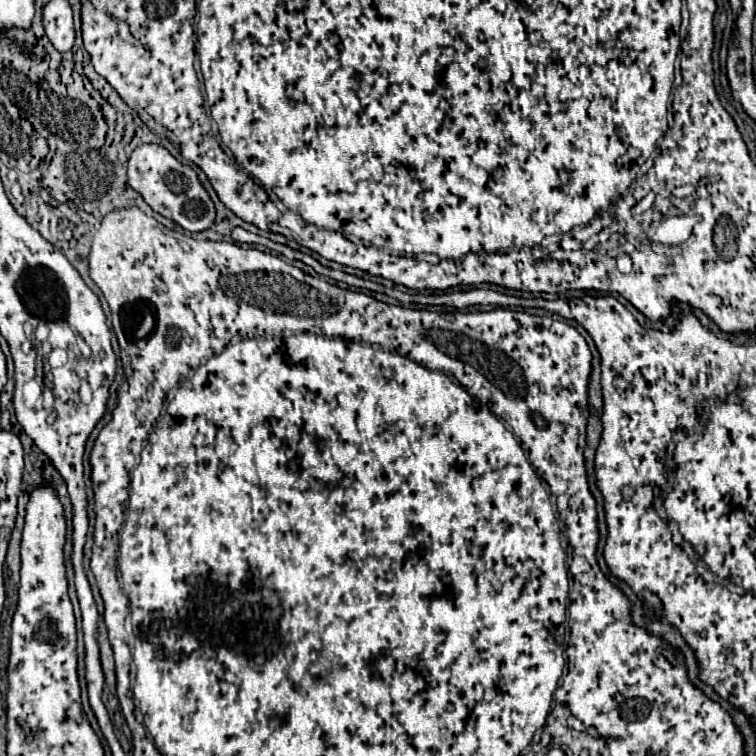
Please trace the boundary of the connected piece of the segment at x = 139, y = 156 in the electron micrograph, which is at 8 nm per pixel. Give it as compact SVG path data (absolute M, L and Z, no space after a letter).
M159 144L137 146L137 150L133 150L129 158L127 178L129 186L133 186L157 214L177 222L185 230L203 232L215 222L215 206L205 188L201 186L195 170L175 160L163 146Z

